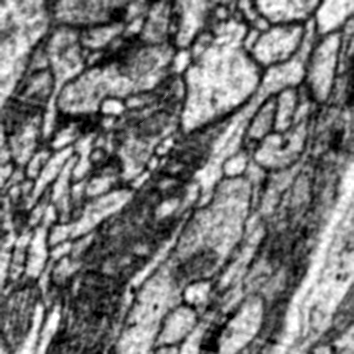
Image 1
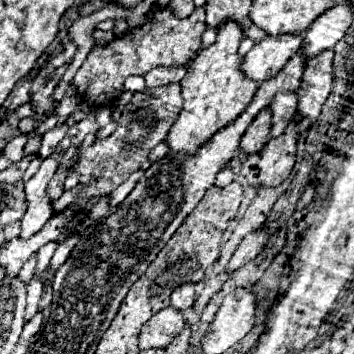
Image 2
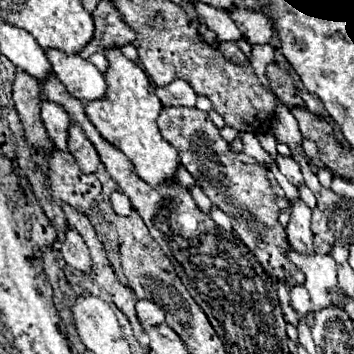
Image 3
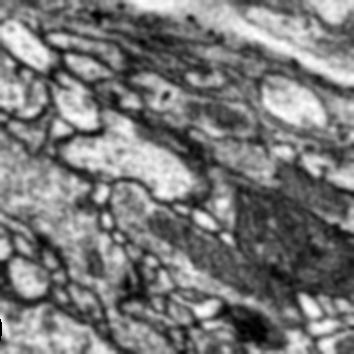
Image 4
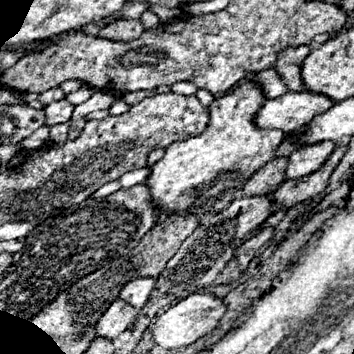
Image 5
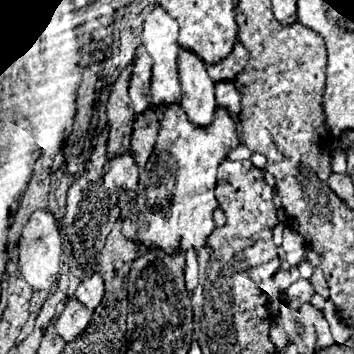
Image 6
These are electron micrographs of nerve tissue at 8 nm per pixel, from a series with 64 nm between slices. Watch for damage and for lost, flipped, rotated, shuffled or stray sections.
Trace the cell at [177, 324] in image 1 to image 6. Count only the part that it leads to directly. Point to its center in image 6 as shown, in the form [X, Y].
[74, 316]

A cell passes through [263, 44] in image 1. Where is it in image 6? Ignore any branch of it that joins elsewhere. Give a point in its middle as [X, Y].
[196, 88]

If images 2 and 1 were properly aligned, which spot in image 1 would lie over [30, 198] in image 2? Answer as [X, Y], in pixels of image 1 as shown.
[17, 229]

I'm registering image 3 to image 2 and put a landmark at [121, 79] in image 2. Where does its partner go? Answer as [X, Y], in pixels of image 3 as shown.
[221, 97]

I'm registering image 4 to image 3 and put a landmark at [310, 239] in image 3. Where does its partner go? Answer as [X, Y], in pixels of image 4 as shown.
[243, 327]

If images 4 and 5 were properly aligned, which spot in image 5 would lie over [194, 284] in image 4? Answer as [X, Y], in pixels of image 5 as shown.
[84, 133]

